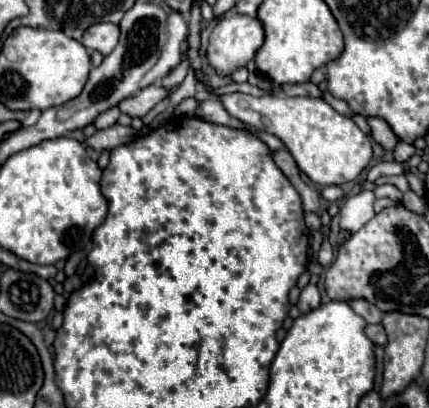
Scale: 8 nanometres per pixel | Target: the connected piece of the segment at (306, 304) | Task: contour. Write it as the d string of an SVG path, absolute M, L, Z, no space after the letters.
M307 284L307 286L303 288L303 292L301 292L301 296L299 296L299 302L297 302L299 310L301 310L301 312L311 312L311 310L315 310L319 304L321 304L321 298L319 298L317 286L315 286L315 284Z

